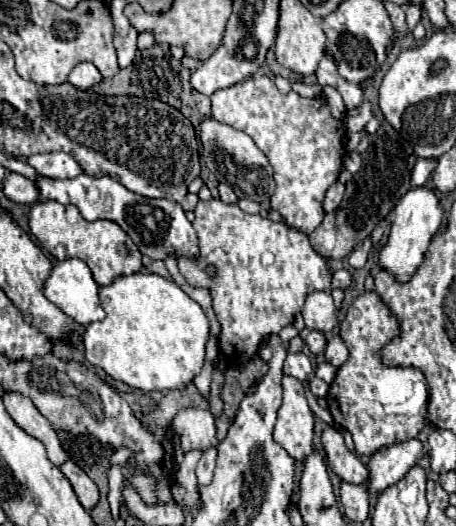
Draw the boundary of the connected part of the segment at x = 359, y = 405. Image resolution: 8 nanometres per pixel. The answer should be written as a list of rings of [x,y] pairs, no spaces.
[[[377,293],[359,295],[341,321],[341,337],[349,347],[349,359],[337,369],[337,377],[327,393],[327,407],[343,429],[353,435],[359,455],[373,455],[381,447],[409,441],[425,427],[427,381],[419,369],[395,369],[379,363],[379,349],[395,335],[397,321],[381,303]]]

